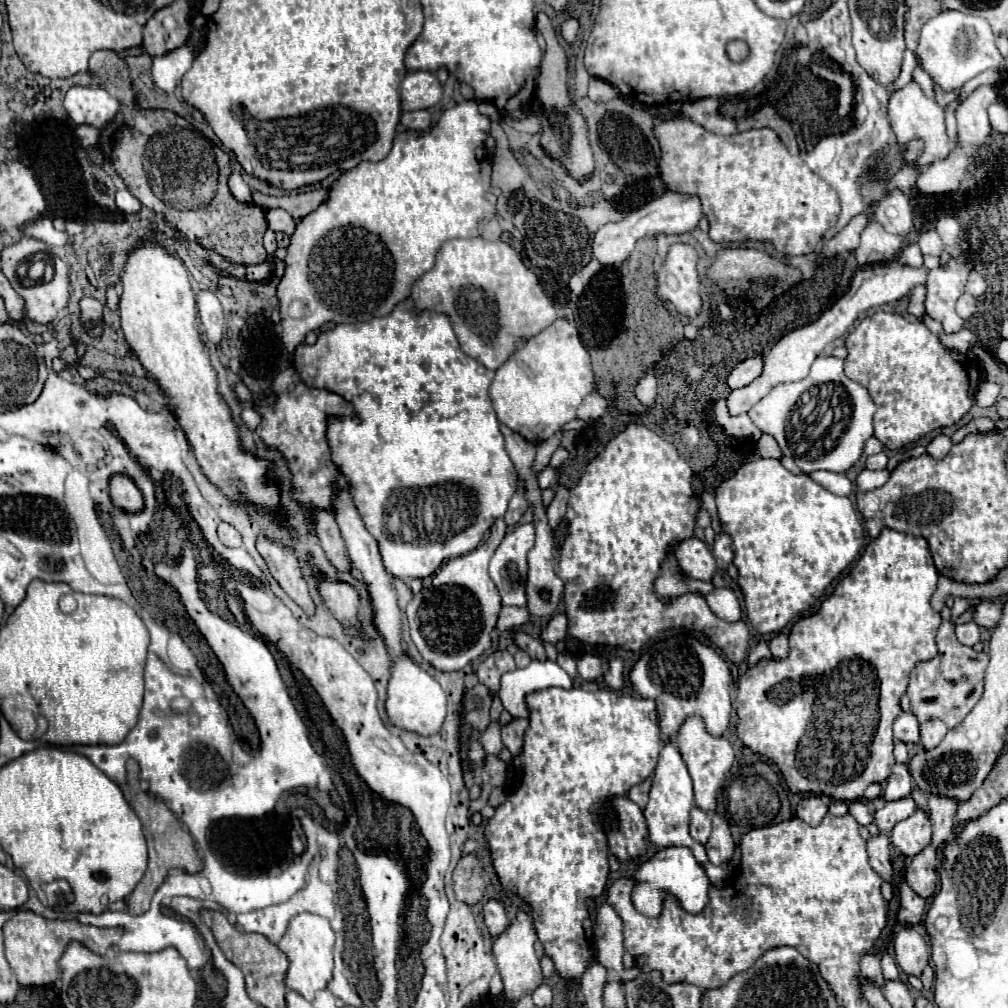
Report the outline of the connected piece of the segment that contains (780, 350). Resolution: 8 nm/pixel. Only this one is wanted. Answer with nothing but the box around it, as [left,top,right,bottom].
[728,260,928,414]

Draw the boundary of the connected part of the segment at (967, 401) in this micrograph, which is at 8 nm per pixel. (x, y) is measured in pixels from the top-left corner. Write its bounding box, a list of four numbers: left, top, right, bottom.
[844,312,980,450]

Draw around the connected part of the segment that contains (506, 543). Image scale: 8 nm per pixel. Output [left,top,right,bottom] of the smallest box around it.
[490,524,534,606]

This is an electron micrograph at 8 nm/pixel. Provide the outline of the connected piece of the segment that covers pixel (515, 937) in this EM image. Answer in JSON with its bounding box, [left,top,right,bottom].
[494,912,544,1002]

